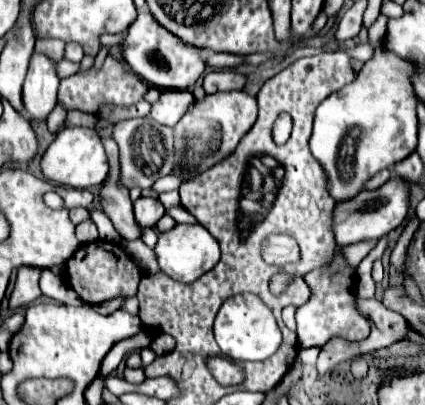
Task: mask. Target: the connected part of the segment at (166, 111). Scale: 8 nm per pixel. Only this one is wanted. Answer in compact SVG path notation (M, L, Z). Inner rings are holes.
M162 89L160 99L152 105L150 117L160 125L174 127L192 103L194 95L188 89Z

